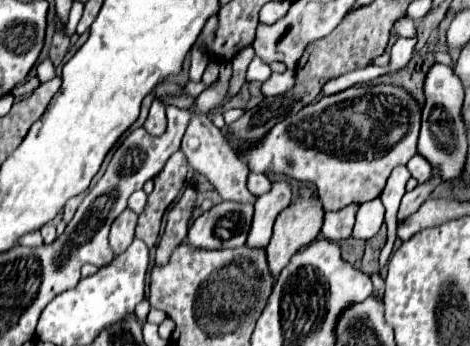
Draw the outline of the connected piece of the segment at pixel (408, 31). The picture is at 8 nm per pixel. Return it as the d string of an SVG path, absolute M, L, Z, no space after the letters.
M407 16L398 20L394 24L393 29L399 36L404 36L406 38L412 38L416 36L415 21Z

